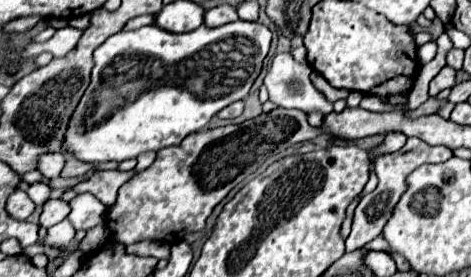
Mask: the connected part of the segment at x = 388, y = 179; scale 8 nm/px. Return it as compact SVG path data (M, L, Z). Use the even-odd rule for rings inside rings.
M408 137L406 145L394 153L382 153L382 155L376 155L374 157L374 171L378 175L378 187L364 195L354 211L354 221L352 221L352 231L350 231L350 237L346 239L346 251L356 251L360 249L362 245L366 245L368 241L372 241L374 237L382 235L382 229L384 225L388 223L392 211L394 211L394 205L398 203L398 199L402 197L402 193L406 191L406 177L418 169L420 165L424 163L442 163L446 159L454 157L452 149L450 147L432 147L428 143L424 143L422 139L418 137Z

